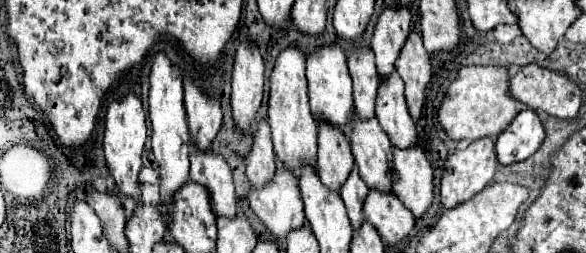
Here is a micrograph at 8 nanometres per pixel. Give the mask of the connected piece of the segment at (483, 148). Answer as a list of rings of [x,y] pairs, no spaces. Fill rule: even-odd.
[[[480,138],[476,142],[472,142],[468,148],[464,150],[456,150],[454,154],[450,154],[444,160],[444,174],[440,180],[440,202],[446,210],[458,206],[460,202],[470,200],[472,196],[476,196],[480,190],[484,190],[490,180],[494,178],[498,170],[498,160],[494,154],[494,140],[492,138]]]

